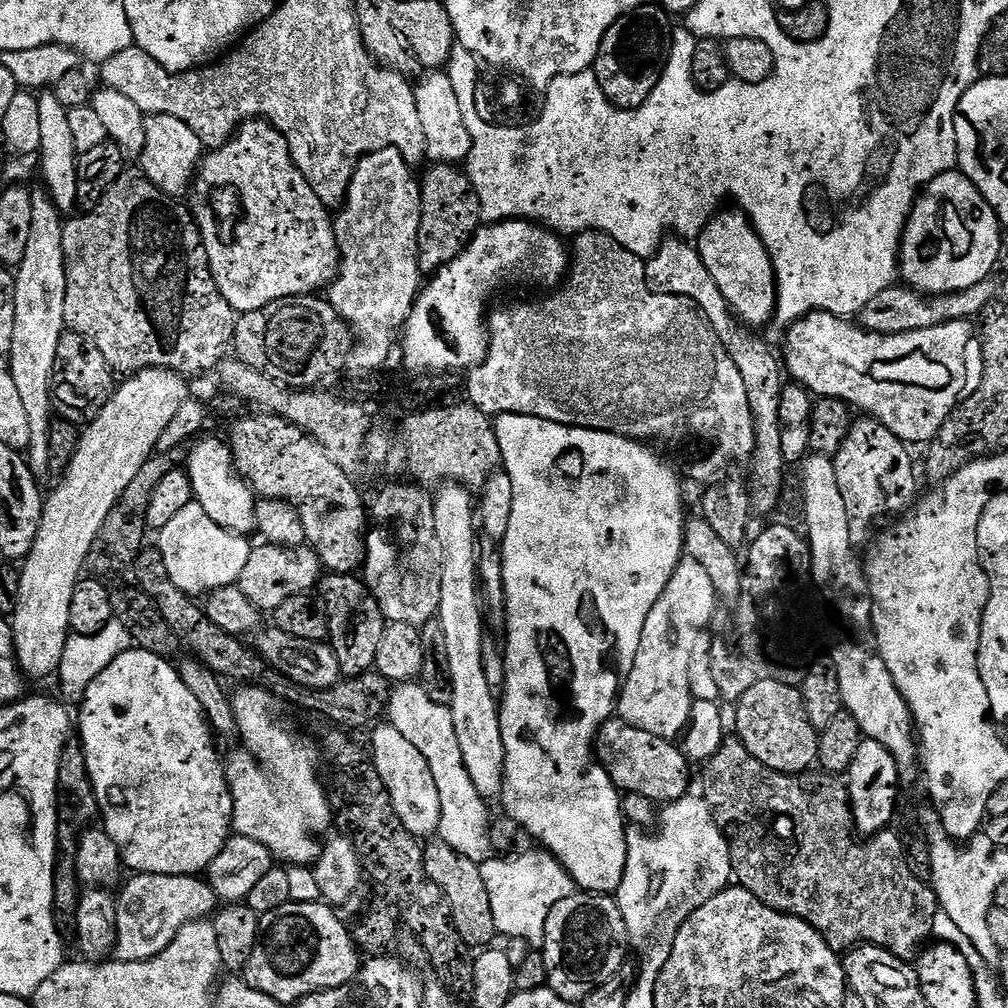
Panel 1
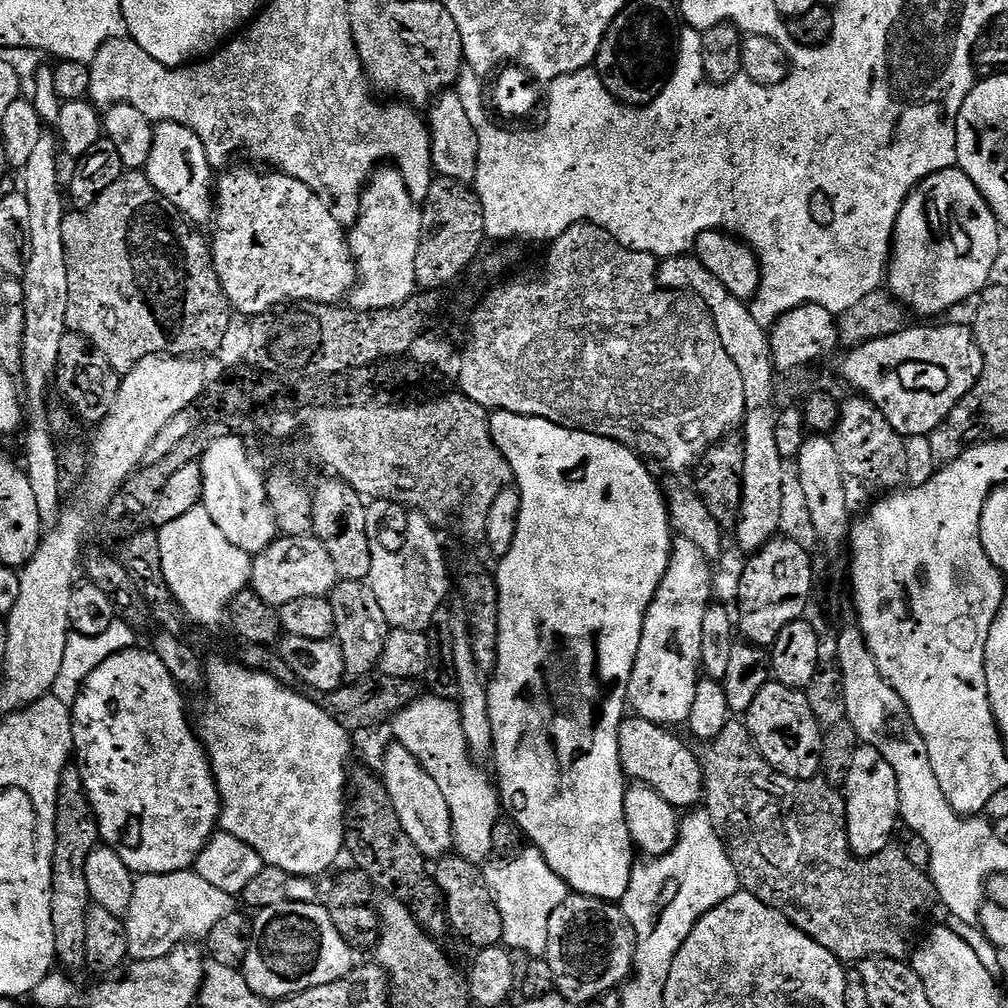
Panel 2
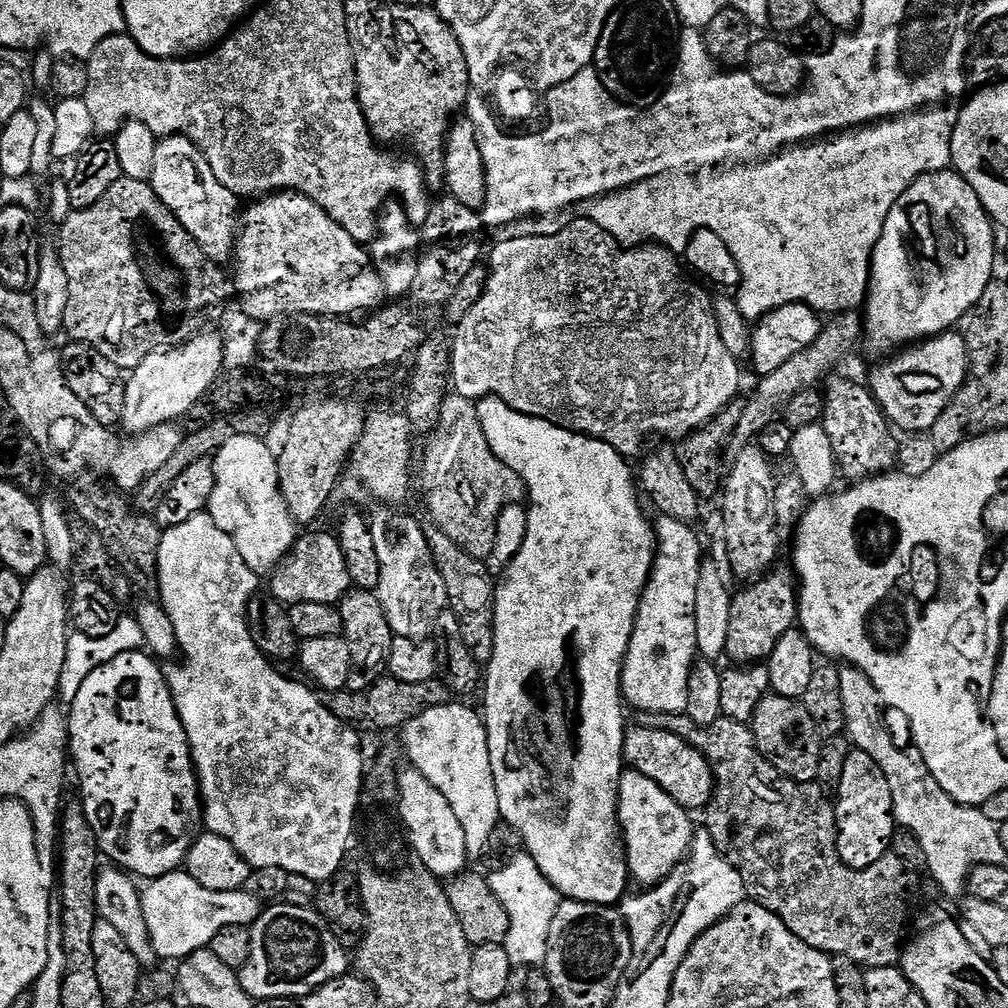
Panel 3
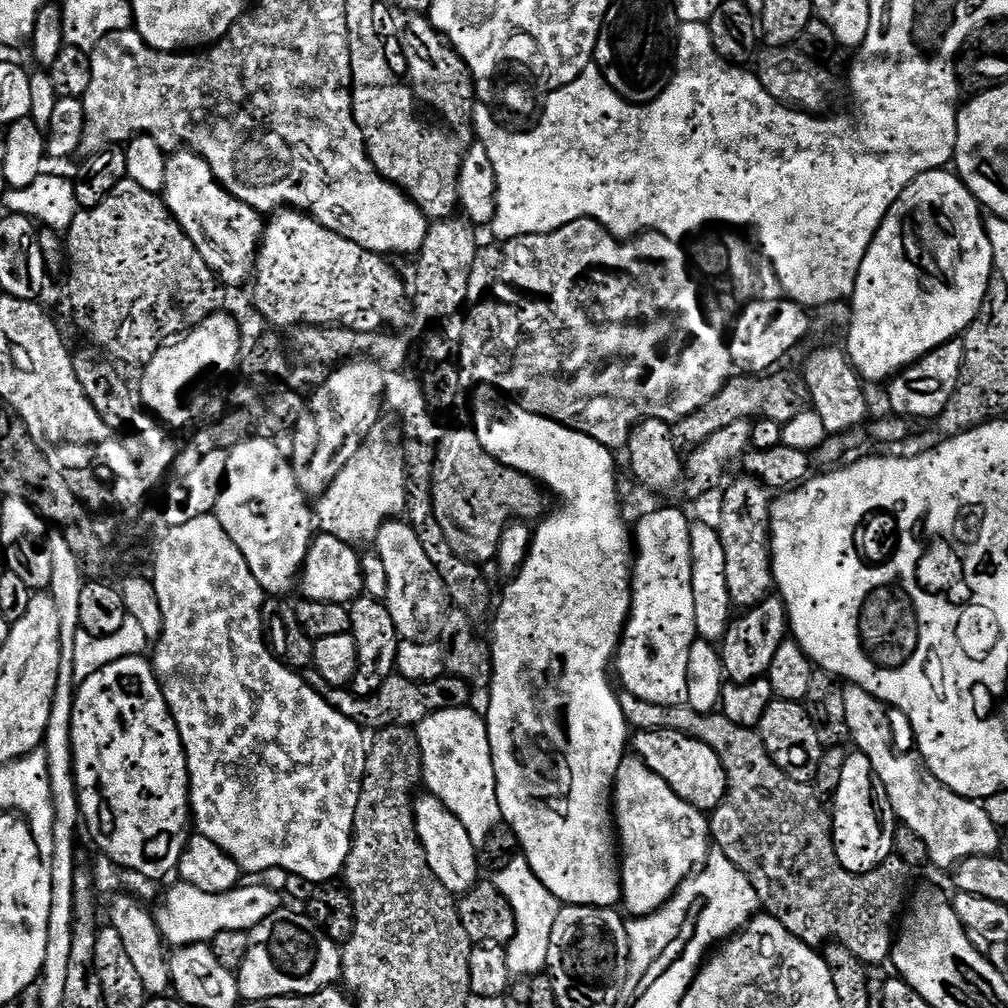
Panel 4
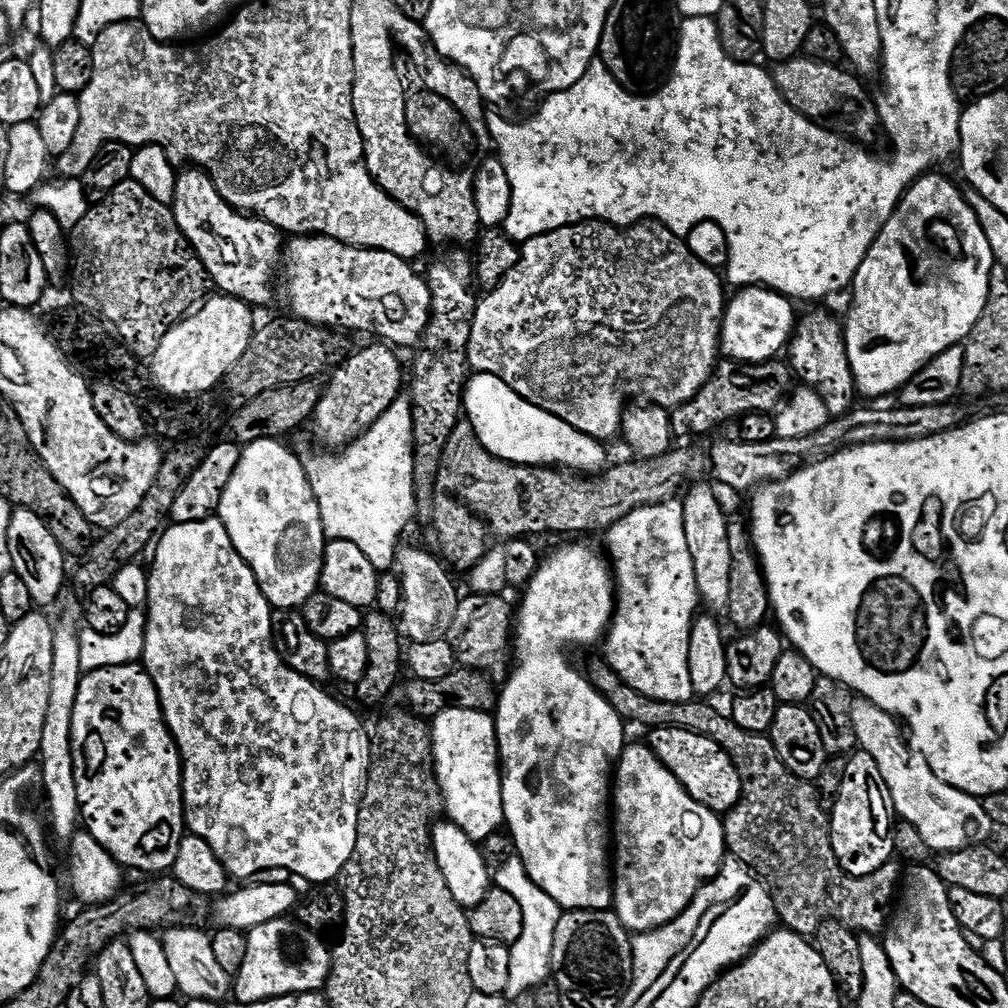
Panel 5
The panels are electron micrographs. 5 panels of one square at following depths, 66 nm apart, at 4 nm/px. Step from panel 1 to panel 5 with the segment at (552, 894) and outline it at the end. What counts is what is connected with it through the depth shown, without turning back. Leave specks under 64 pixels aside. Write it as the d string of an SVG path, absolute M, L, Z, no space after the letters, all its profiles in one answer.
M515 855L506 862L506 866L495 869L495 887L506 890L518 898L518 906L522 906L522 938L510 947L510 982L507 995L520 996L531 993L552 976L552 951L554 950L554 930L558 926L562 909L550 894L546 894L528 877L524 861Z

